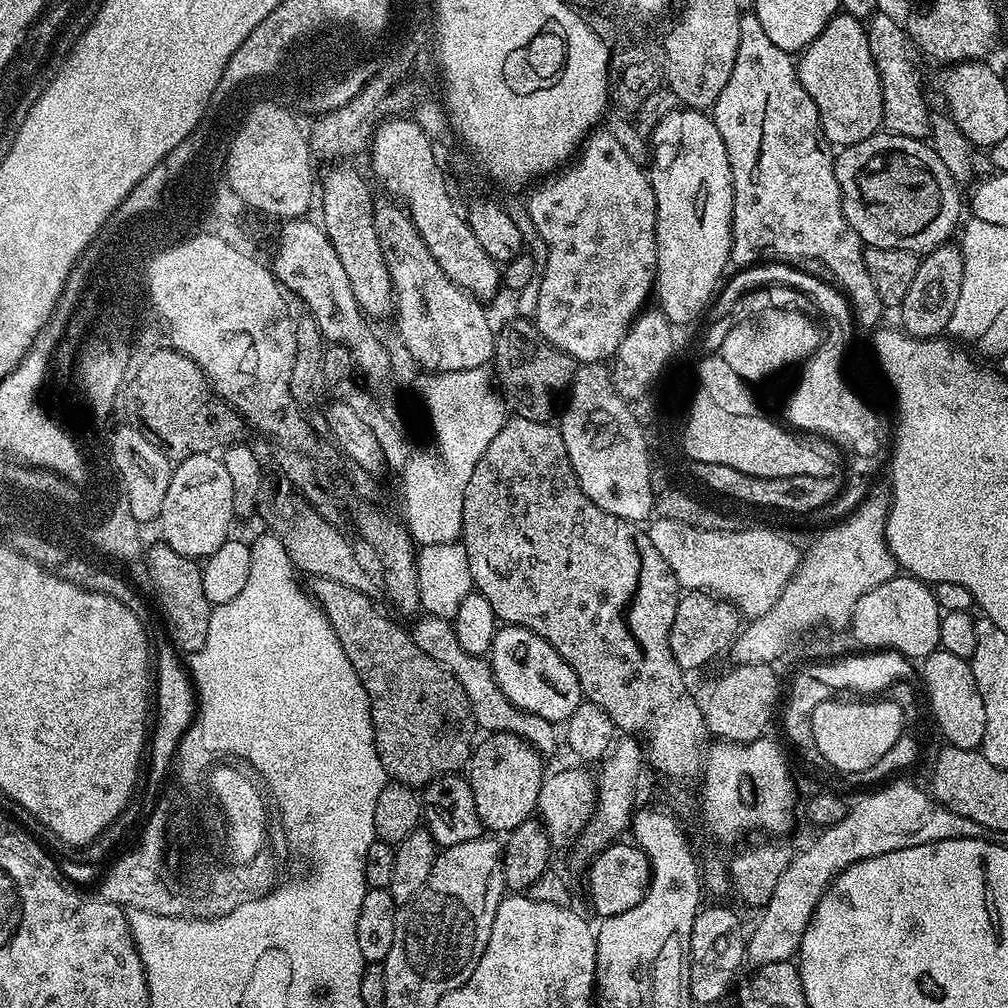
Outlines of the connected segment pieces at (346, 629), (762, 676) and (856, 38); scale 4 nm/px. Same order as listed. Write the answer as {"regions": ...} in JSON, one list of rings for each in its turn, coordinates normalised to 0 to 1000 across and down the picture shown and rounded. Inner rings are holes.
{"regions":[[[[311,571],[305,577],[305,586],[323,609],[335,638],[339,640],[339,645],[343,645],[343,653],[347,653],[363,685],[369,705],[373,743],[386,771],[392,777],[404,778],[406,782],[413,784],[428,778],[434,770],[452,768],[463,763],[470,741],[468,729],[473,729],[474,723],[468,712],[466,696],[447,667],[443,667],[438,660],[431,657],[431,653],[415,645],[406,624],[396,623],[387,612],[380,611],[373,604],[372,597],[368,595],[370,592],[366,588],[339,581],[339,577],[331,577],[318,571]]],[[[730,659],[707,681],[702,695],[697,695],[696,701],[703,727],[711,735],[743,738],[761,727],[758,725],[766,714],[766,705],[769,702],[771,705],[776,690],[774,675],[768,664],[766,659]]],[[[836,11],[826,16],[815,34],[793,53],[790,71],[800,93],[804,93],[808,105],[812,105],[812,117],[822,143],[836,145],[855,141],[874,130],[877,122],[875,85],[863,54],[858,21]]]]}

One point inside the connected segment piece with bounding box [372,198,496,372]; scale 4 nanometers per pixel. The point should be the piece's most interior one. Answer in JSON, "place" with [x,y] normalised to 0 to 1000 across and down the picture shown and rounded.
{"place":[440,325]}

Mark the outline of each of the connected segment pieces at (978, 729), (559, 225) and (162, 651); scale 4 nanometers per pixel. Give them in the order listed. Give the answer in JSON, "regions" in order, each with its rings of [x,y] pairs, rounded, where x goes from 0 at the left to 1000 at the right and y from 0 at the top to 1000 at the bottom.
{"regions":[[[[930,645],[916,652],[915,659],[917,679],[921,682],[921,698],[934,728],[940,733],[938,735],[946,742],[971,743],[978,728],[978,700],[974,700],[974,688],[970,688],[963,658]]],[[[591,129],[584,134],[583,138],[579,140],[573,154],[564,162],[563,165],[555,168],[554,173],[545,173],[535,181],[529,182],[527,184],[528,191],[524,194],[524,214],[528,217],[528,222],[532,225],[532,230],[545,242],[544,246],[544,255],[541,258],[538,258],[538,273],[535,275],[534,281],[536,287],[534,288],[534,304],[530,311],[530,320],[534,328],[538,331],[538,335],[542,335],[542,339],[546,339],[554,347],[558,347],[562,351],[565,351],[570,355],[575,361],[593,361],[596,359],[603,359],[610,354],[612,347],[615,346],[615,340],[619,335],[621,335],[623,328],[627,326],[627,318],[635,313],[636,310],[640,309],[641,303],[639,302],[644,296],[648,293],[649,283],[651,280],[651,197],[649,196],[649,188],[647,188],[647,180],[645,178],[644,172],[633,161],[629,161],[623,153],[616,142],[613,141],[612,137],[609,137],[609,133],[604,129]]],[[[163,637],[157,645],[157,657],[153,659],[153,713],[147,736],[149,768],[161,773],[170,763],[180,732],[188,723],[196,705],[196,691],[188,666],[179,657],[180,652],[170,638]]]]}

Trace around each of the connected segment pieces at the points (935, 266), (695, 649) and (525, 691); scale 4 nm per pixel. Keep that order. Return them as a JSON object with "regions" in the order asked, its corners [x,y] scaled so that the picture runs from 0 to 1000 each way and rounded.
{"regions":[[[[938,240],[914,257],[911,272],[899,288],[899,296],[891,307],[891,317],[902,333],[929,335],[939,326],[942,312],[946,312],[950,292],[953,291],[955,252],[947,241]]],[[[680,586],[669,605],[669,621],[665,621],[665,645],[680,665],[694,663],[709,651],[723,646],[736,626],[736,612],[727,599],[700,587]]],[[[500,619],[493,622],[486,644],[486,658],[498,688],[520,706],[549,716],[562,716],[577,697],[575,678],[569,665],[565,665],[546,637],[518,621]]]]}

